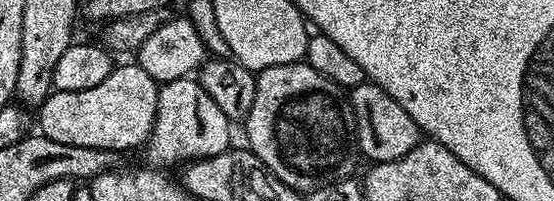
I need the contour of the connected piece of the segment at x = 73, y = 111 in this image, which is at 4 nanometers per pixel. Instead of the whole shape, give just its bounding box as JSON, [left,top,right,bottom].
[39,62,159,150]

